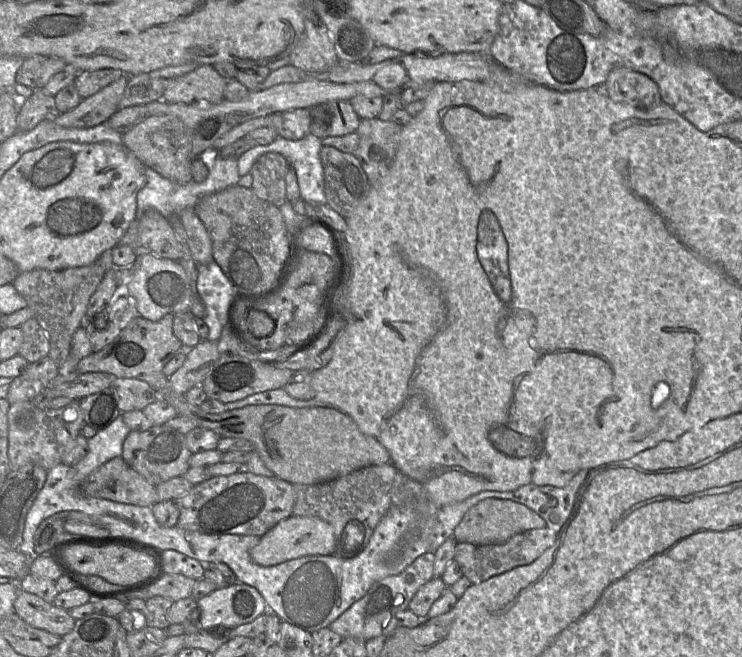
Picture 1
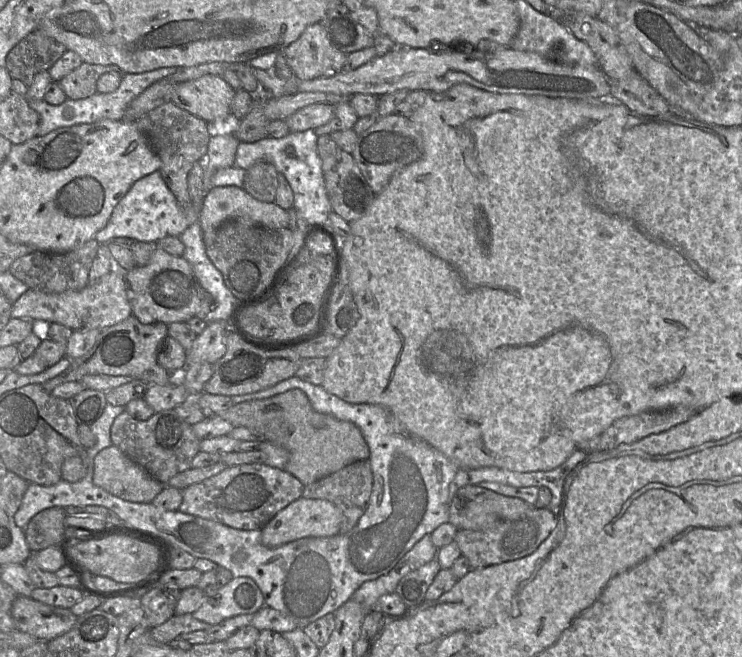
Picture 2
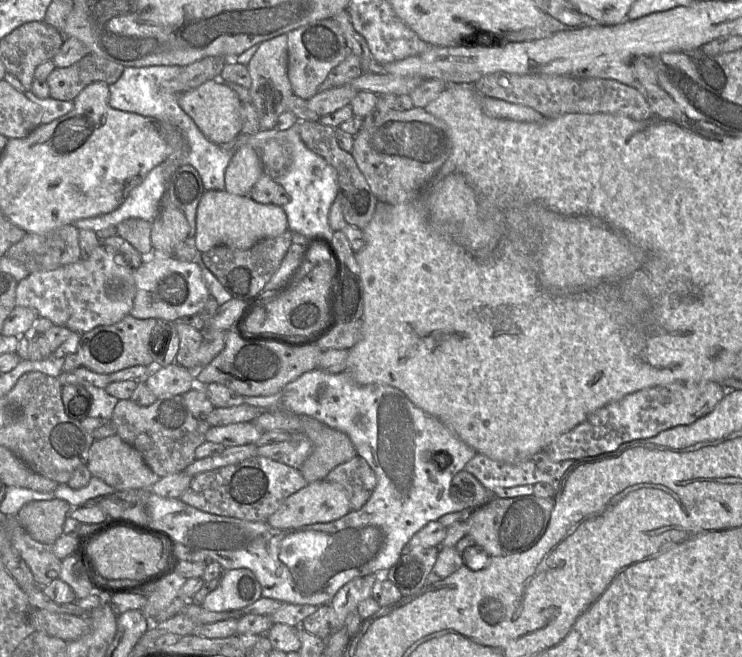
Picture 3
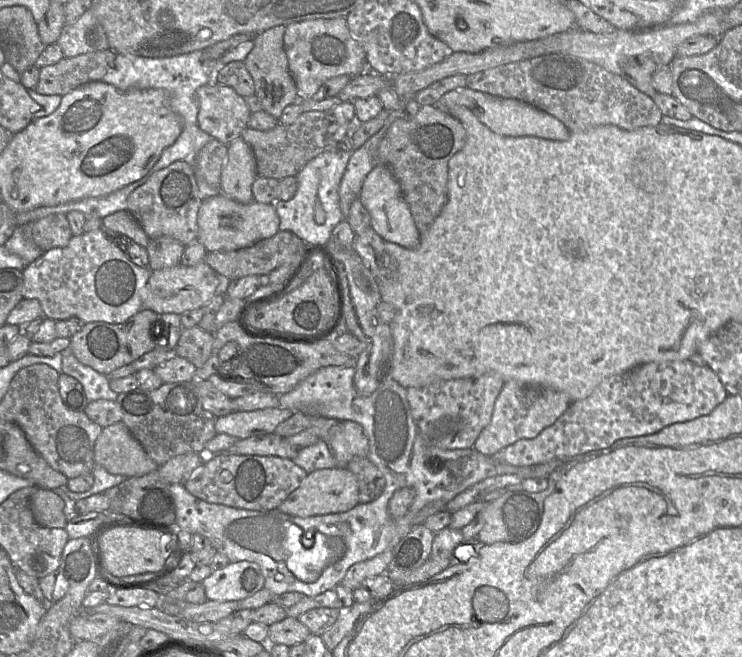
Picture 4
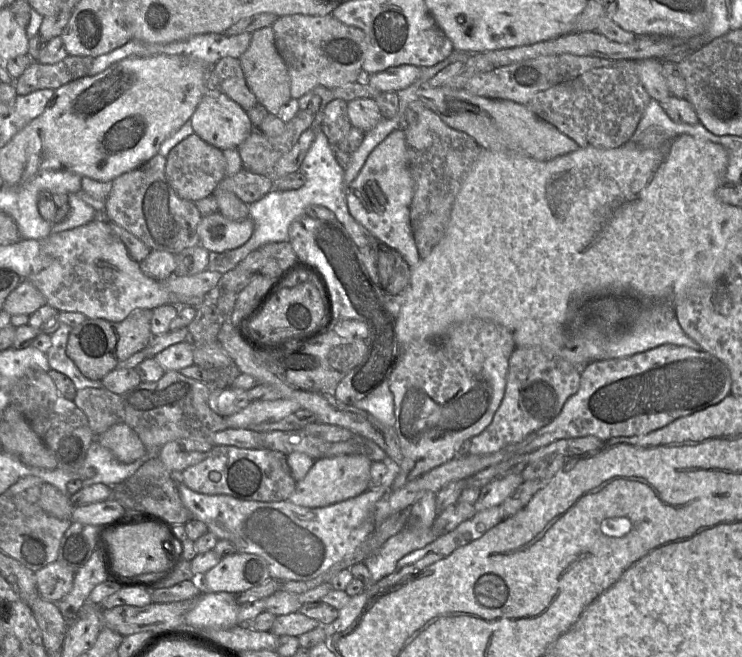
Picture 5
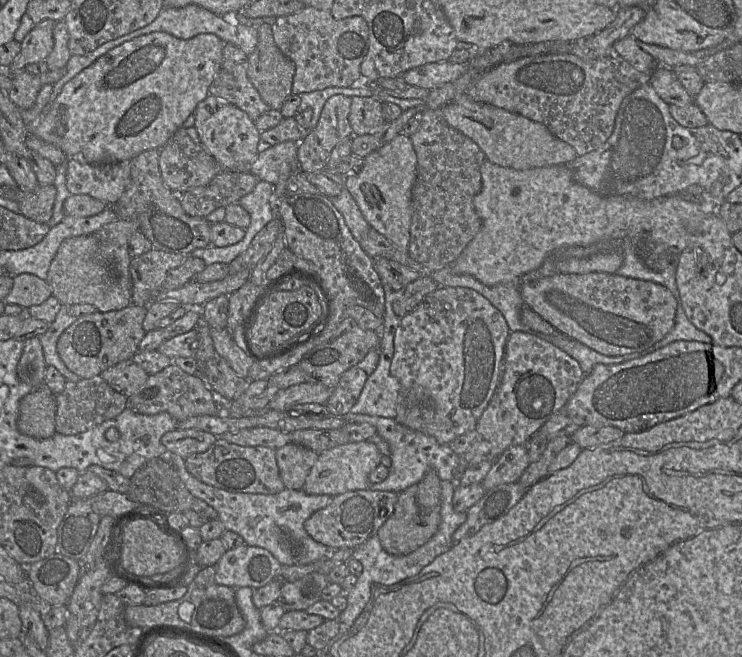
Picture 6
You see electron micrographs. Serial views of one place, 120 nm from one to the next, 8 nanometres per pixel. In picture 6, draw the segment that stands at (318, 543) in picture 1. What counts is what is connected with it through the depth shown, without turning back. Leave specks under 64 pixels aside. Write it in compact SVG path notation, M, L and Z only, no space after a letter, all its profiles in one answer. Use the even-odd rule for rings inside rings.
M368 440L348 442L318 454L303 486L309 495L330 495L332 497L355 490L368 489L369 474L380 464L381 453Z

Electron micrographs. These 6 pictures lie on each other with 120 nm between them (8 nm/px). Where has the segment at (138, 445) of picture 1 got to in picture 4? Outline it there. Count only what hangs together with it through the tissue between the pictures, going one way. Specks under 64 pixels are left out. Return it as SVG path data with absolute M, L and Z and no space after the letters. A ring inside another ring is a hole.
M194 380L163 383L155 390L137 388L118 394L116 403L121 411L121 421L158 466L179 455L200 454L217 434L216 417L203 408Z

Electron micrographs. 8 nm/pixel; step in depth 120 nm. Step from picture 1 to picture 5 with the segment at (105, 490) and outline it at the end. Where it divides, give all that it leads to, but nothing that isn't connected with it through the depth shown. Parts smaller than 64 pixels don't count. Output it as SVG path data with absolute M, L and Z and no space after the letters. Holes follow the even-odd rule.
M125 422L109 427L97 436L97 441L124 464L133 463L147 456L145 446Z

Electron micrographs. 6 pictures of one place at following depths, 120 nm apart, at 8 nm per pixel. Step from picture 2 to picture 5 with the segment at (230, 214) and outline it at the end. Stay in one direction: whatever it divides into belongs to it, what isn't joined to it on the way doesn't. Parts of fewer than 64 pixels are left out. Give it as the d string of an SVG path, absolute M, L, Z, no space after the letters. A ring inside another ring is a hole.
M219 211L201 218L198 225L200 245L209 252L222 253L244 245L254 232L254 222L249 217L232 221Z

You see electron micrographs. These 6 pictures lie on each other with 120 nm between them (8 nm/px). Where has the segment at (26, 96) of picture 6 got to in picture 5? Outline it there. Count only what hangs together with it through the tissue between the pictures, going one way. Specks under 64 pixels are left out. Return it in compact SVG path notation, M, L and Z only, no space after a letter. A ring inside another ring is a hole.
M70 56L56 64L32 64L14 80L17 95L27 95L37 90L57 88L89 75L93 63L89 56Z

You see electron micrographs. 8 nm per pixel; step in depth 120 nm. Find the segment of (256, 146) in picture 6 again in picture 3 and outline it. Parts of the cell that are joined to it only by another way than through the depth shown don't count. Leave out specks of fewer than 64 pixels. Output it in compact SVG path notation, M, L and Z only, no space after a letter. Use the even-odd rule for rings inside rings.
M220 79L208 80L178 96L178 104L196 126L213 143L229 143L241 133L240 109L242 102L228 83Z

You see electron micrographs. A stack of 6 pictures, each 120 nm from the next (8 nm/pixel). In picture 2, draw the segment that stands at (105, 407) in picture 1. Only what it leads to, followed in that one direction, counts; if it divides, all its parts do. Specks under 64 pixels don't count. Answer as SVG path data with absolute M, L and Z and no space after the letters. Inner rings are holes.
M85 389L68 400L79 425L91 426L103 414L108 401L104 391Z

